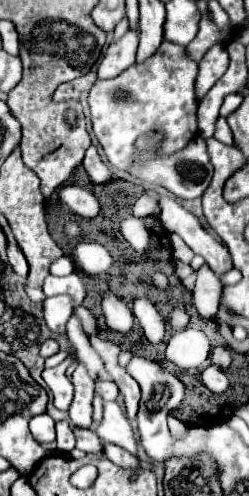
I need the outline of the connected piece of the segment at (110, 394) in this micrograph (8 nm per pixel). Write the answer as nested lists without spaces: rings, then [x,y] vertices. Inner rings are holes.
[[[96,382],[96,392],[104,400],[116,400],[118,398],[118,386],[114,382]]]

